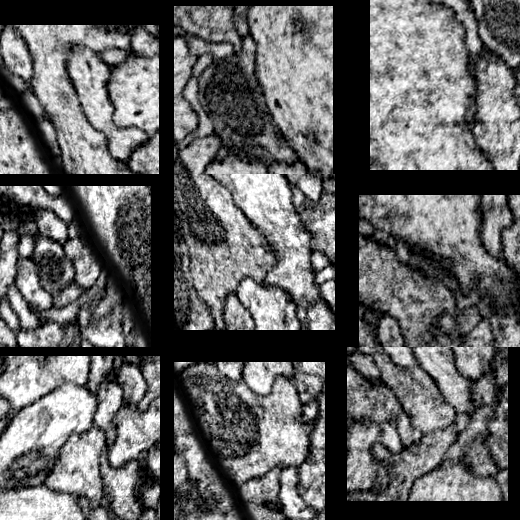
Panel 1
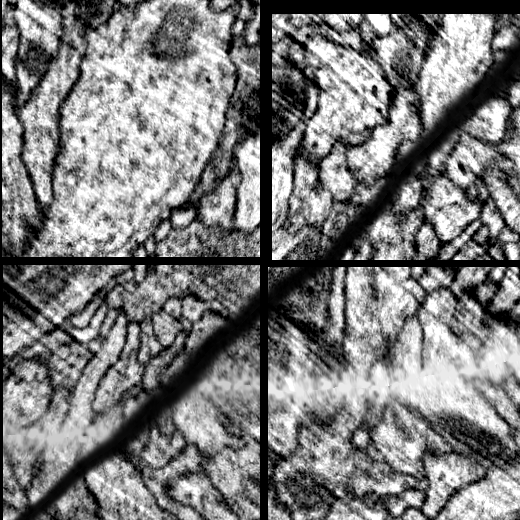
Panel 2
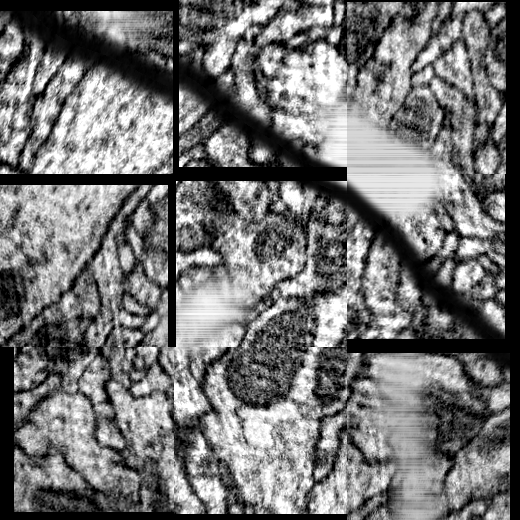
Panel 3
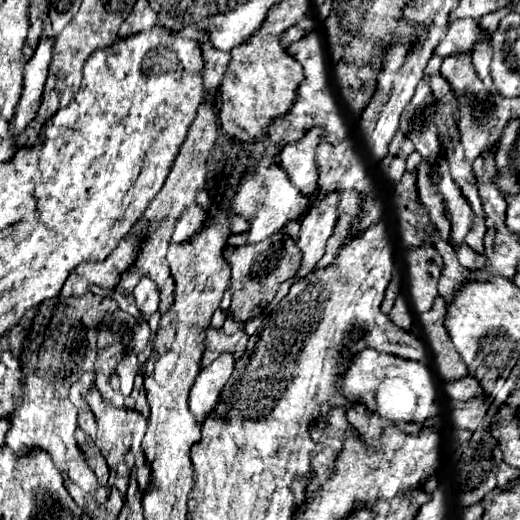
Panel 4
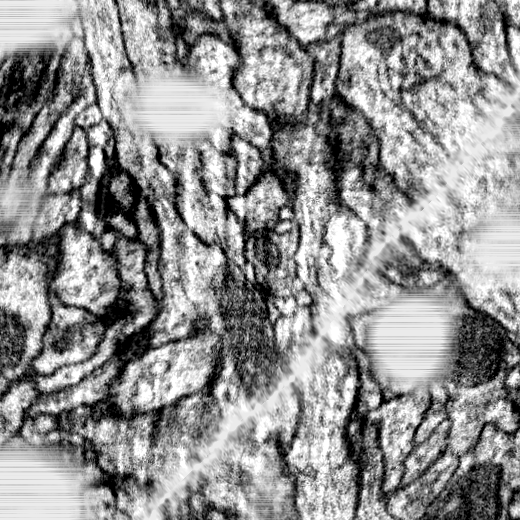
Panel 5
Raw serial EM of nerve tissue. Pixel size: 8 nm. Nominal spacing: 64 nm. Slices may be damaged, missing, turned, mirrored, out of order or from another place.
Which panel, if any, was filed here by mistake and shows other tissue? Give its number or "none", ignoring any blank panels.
none

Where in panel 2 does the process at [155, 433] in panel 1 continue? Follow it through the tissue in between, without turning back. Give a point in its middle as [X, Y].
[402, 439]

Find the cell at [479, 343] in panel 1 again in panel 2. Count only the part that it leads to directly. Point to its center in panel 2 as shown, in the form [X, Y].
[67, 364]

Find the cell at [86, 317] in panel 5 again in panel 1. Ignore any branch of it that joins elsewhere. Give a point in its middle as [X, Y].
[28, 377]

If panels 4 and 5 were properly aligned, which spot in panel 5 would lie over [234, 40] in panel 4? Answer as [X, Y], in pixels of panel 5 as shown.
[295, 32]

